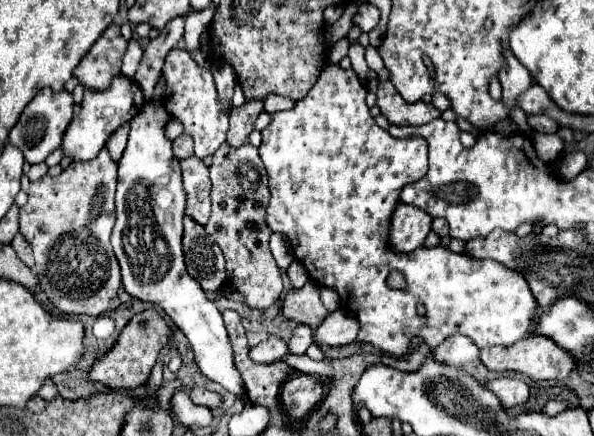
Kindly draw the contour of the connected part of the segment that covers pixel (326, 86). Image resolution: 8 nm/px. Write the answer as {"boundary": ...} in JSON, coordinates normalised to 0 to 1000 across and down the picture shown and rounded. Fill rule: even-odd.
{"boundary":[[[547,147],[537,183],[534,183],[534,193],[527,197],[527,206],[510,229],[497,234],[497,243],[490,252],[476,252],[476,257],[460,257],[456,261],[453,289],[439,303],[443,326],[436,335],[436,353],[439,353],[439,367],[446,376],[449,408],[453,408],[453,436],[456,436],[456,459],[453,459],[449,495],[446,495],[446,509],[449,509],[453,528],[470,532],[476,546],[483,546],[483,555],[487,555],[487,564],[493,573],[493,587],[510,606],[510,615],[517,619],[517,628],[520,628],[524,642],[530,642],[537,656],[557,661],[557,665],[564,665],[571,674],[574,706],[604,734],[601,780],[604,784],[621,784],[631,798],[638,798],[645,807],[655,807],[662,817],[682,817],[689,807],[692,780],[702,775],[702,771],[712,775],[732,803],[749,775],[756,775],[763,766],[779,766],[779,771],[793,775],[806,798],[820,798],[820,794],[860,794],[870,780],[877,780],[887,766],[894,766],[897,739],[907,725],[907,702],[904,702],[904,693],[901,693],[901,683],[897,683],[897,674],[894,674],[894,665],[891,665],[880,628],[874,628],[870,619],[850,615],[843,601],[833,601],[833,596],[806,596],[806,592],[793,592],[786,583],[769,583],[769,578],[763,578],[763,573],[756,573],[749,564],[732,564],[732,569],[705,564],[702,573],[695,573],[689,583],[662,578],[662,569],[655,564],[658,495],[662,495],[665,472],[672,468],[672,445],[675,445],[678,427],[685,427],[692,417],[702,417],[705,408],[712,408],[719,399],[719,326],[712,317],[705,317],[705,312],[668,321],[652,298],[641,298],[631,284],[631,271],[625,266],[621,243],[614,239],[614,220],[618,220],[618,202],[604,183],[604,174],[601,174],[601,165],[594,156],[577,161],[571,147]],[[658,619],[672,619],[682,633],[685,661],[678,661],[678,665],[658,665],[658,661],[652,661],[648,642],[652,642],[652,633],[655,633]]]}

